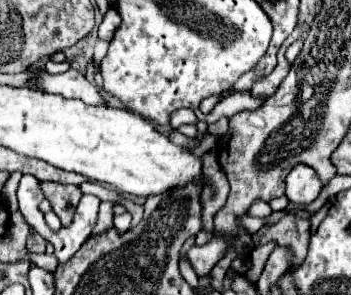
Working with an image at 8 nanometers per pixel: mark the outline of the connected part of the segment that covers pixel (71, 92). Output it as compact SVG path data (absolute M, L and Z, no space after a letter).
M74 68L62 74L48 74L46 70L34 70L30 82L38 92L60 94L64 98L80 98L86 104L106 104L98 88Z

